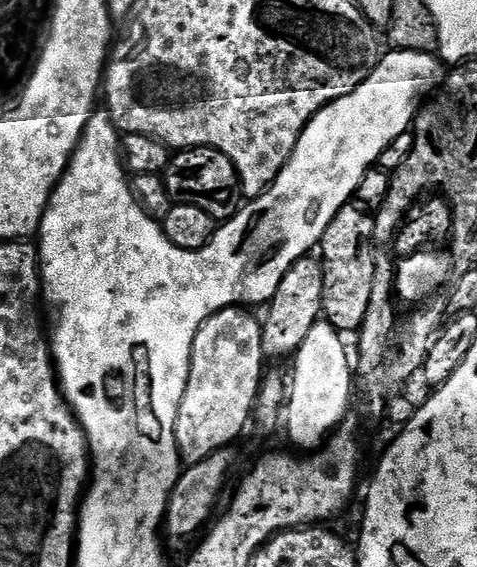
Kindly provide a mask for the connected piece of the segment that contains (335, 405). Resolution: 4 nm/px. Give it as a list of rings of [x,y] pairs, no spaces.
[[[320,321],[312,325],[308,337],[304,337],[304,345],[300,345],[292,357],[294,380],[291,378],[288,383],[284,431],[286,427],[287,437],[299,447],[299,452],[317,452],[347,418],[350,390],[353,387],[355,390],[356,383],[352,378],[352,355],[346,352],[346,343],[342,339],[345,338],[332,324]]]

